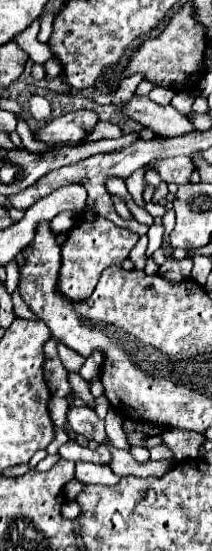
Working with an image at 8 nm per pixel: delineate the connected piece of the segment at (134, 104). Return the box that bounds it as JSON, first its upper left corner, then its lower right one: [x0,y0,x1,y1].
[122,96,194,136]

